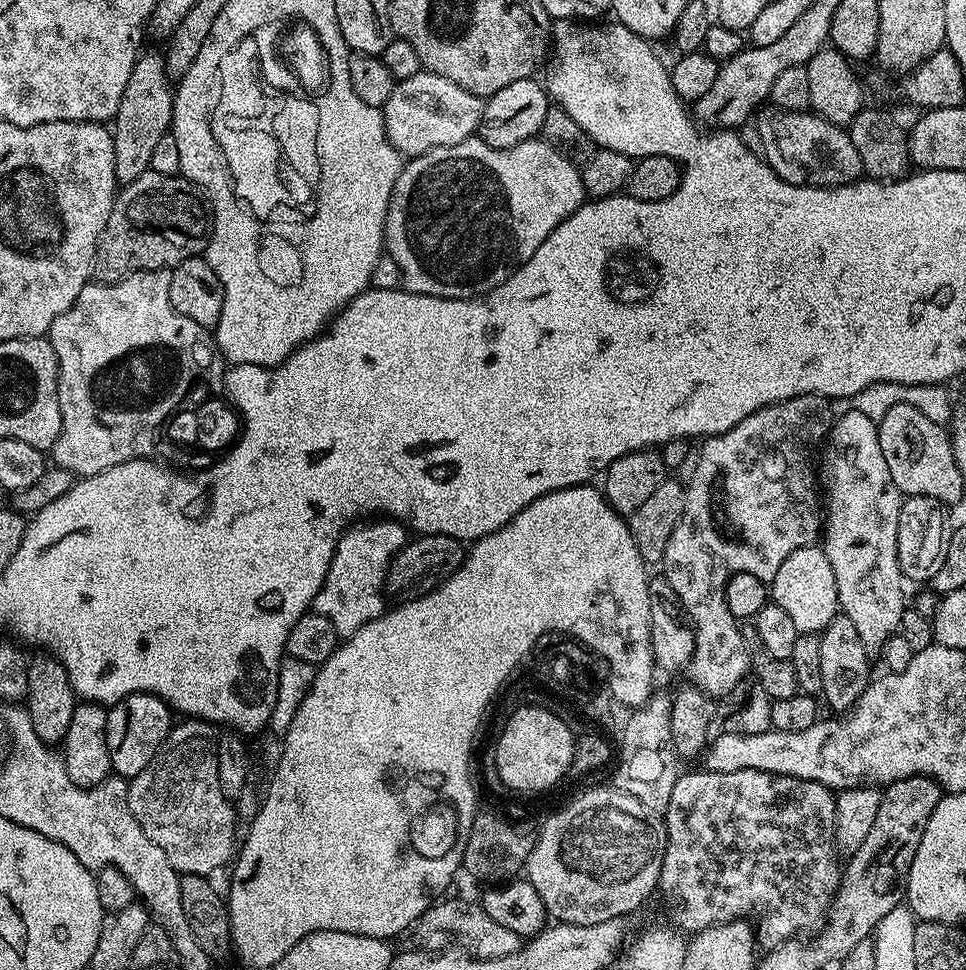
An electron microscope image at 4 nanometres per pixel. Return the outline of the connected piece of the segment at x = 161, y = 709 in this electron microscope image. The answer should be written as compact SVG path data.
M139 692L111 705L107 713L106 750L112 763L112 772L125 778L142 774L142 770L150 766L154 754L160 749L161 742L168 737L173 727L172 709L157 696L152 696L148 692Z

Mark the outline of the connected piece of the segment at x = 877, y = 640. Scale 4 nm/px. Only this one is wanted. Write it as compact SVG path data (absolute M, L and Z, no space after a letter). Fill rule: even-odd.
M846 412L837 420L835 417L818 464L822 500L826 505L822 547L834 570L843 615L854 622L865 650L876 654L889 635L899 629L906 607L906 577L898 562L898 514L902 493L891 480L890 466L883 463L877 421L860 412Z

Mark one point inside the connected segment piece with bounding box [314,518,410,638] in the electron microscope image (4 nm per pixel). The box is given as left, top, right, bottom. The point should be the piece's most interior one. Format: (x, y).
(352, 593)

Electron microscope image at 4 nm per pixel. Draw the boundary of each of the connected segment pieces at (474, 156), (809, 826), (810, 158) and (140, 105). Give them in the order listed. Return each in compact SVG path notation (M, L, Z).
M469 138L454 146L442 146L429 152L423 152L421 156L411 157L400 169L400 177L396 180L392 191L384 223L384 246L387 255L392 256L394 262L398 262L398 270L407 291L417 292L423 296L441 296L447 300L471 300L490 294L497 286L506 283L509 276L531 258L534 250L538 250L538 246L542 246L542 242L546 242L550 233L567 216L573 216L579 210L580 205L585 203L586 191L581 169L577 165L572 165L556 148L559 147L553 146L544 138L523 140L521 144L516 144L512 148L493 148L483 138Z
M749 768L734 770L730 774L707 770L699 771L688 772L685 776L684 773L677 775L674 790L670 793L668 808L662 813L664 829L666 830L666 850L662 858L662 874L660 875L658 892L659 895L664 895L666 903L672 904L672 920L677 924L675 927L681 933L695 934L715 924L729 924L731 920L757 916L760 919L758 944L759 947L761 944L764 950L777 948L785 940L799 937L801 935L799 932L804 932L807 928L819 929L832 906L832 899L836 896L842 875L842 860L839 860L841 857L838 855L836 846L836 797L833 789L822 786L813 780L799 780L793 776L779 776Z
M771 110L760 120L760 144L764 147L763 159L771 168L779 169L780 156L796 172L808 171L810 175L817 176L819 183L824 186L839 186L845 182L852 182L861 175L860 155L850 142L847 127L835 124L822 116L817 116L811 110L802 112L785 112L783 110Z
M141 51L132 67L130 82L126 82L126 90L122 94L122 102L114 117L114 162L116 178L121 185L134 182L142 173L149 171L154 150L162 136L172 126L172 101L174 84L168 75L165 57L156 52Z

